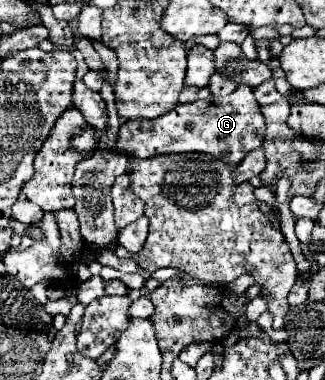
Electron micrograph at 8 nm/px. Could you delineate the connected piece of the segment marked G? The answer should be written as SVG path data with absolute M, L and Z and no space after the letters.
M237 86L237 90L225 98L207 98L189 104L177 104L171 112L153 120L129 120L119 128L117 136L119 152L137 158L151 158L157 154L177 154L177 152L203 152L211 154L217 160L223 160L225 164L239 164L251 150L262 145L266 130L260 106L257 106L253 95L249 86Z

